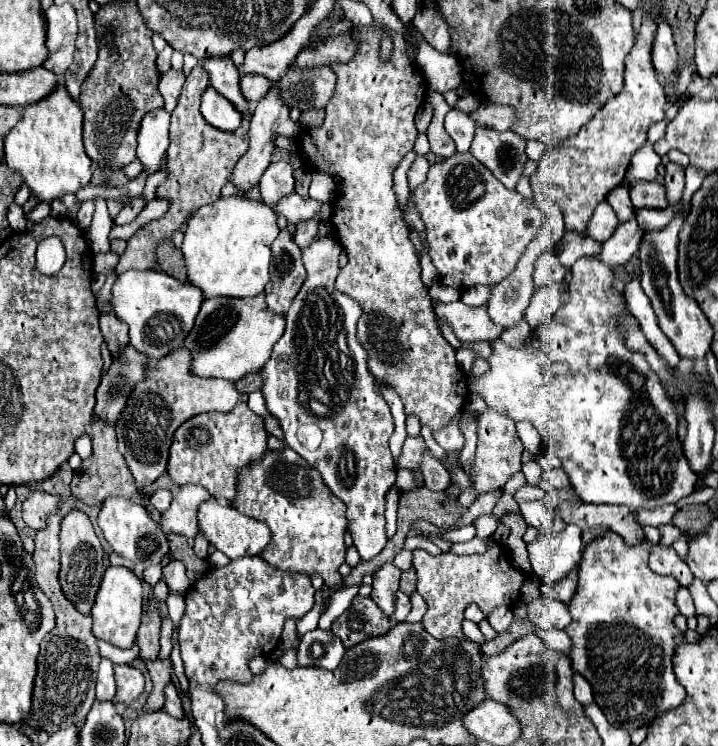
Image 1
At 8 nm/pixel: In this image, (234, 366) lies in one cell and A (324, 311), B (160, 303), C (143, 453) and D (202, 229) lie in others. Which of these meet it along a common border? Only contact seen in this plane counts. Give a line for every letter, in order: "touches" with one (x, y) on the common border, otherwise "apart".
A: touches (275, 343)
B: touches (193, 324)
C: touches (202, 375)
D: touches (234, 296)

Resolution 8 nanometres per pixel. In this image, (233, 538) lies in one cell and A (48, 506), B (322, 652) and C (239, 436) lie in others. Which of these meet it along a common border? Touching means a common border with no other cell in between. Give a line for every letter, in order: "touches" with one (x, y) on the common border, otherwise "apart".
A: apart
B: apart
C: touches (219, 500)

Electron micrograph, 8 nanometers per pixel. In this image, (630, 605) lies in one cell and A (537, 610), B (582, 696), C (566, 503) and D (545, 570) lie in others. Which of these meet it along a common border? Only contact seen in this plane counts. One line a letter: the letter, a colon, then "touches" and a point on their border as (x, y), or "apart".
A: touches (571, 616)
B: touches (588, 682)
C: touches (624, 539)
D: touches (581, 555)

